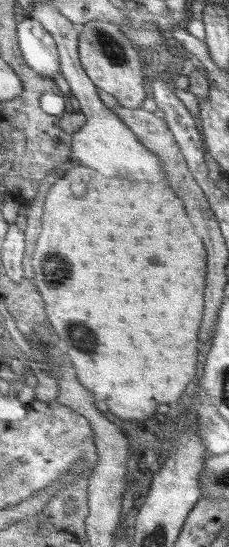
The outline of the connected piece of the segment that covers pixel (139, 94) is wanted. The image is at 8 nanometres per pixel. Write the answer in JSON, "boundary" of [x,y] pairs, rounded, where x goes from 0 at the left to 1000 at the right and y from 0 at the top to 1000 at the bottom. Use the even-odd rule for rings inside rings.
{"boundary":[[[454,37],[367,44],[345,64],[345,101],[354,117],[410,155],[493,174],[524,194],[559,199],[620,196],[620,181],[646,170],[629,170],[611,104],[568,73],[507,57],[507,44],[454,42]]]}

